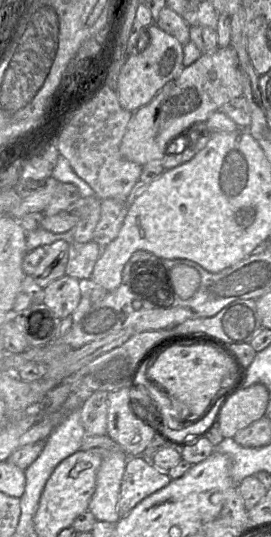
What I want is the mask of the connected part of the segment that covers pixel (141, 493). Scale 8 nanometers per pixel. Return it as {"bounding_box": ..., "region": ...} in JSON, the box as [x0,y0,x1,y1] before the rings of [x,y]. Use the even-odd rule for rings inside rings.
{"bounding_box":[117,456,170,518],"region":[[[143,456],[129,457],[124,470],[117,502],[120,518],[138,503],[170,483],[167,472],[156,468]]]}

